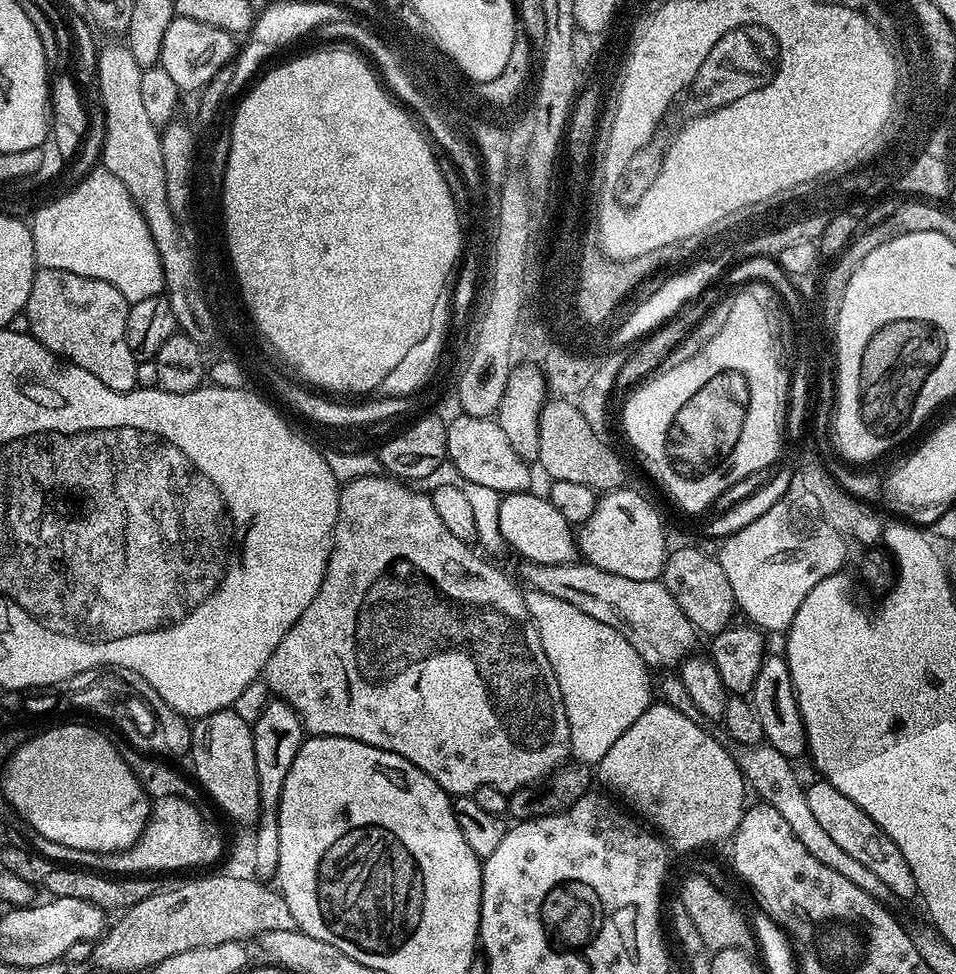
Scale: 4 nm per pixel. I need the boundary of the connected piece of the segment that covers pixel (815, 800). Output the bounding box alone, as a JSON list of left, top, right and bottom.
[806,778,917,900]

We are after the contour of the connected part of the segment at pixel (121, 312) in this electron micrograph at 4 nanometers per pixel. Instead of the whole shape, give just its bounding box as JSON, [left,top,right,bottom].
[26,268,129,382]

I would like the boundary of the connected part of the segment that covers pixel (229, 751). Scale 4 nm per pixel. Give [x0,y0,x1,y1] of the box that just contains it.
[191,710,259,826]

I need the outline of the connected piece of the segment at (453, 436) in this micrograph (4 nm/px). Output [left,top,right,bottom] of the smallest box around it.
[447,415,533,494]

